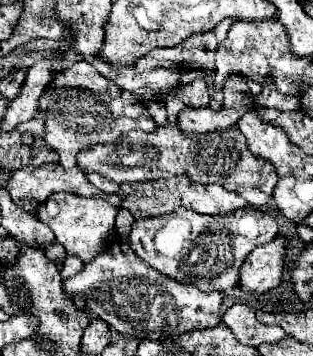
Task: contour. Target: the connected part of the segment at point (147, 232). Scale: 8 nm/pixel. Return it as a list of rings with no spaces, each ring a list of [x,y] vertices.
[[[179,208],[179,210],[173,210],[163,216],[153,216],[153,218],[143,218],[143,220],[133,222],[133,228],[127,238],[129,238],[131,250],[141,260],[145,260],[149,266],[153,266],[161,274],[177,280],[179,284],[191,284],[191,286],[199,288],[201,292],[213,292],[213,290],[225,292],[227,288],[237,286],[239,268],[241,268],[245,256],[255,246],[261,246],[261,244],[273,240],[275,236],[277,236],[275,218],[261,210],[243,208],[241,212],[233,212],[233,214],[225,214],[225,216],[217,216],[217,214],[209,216],[209,214],[197,214],[187,208]]]

